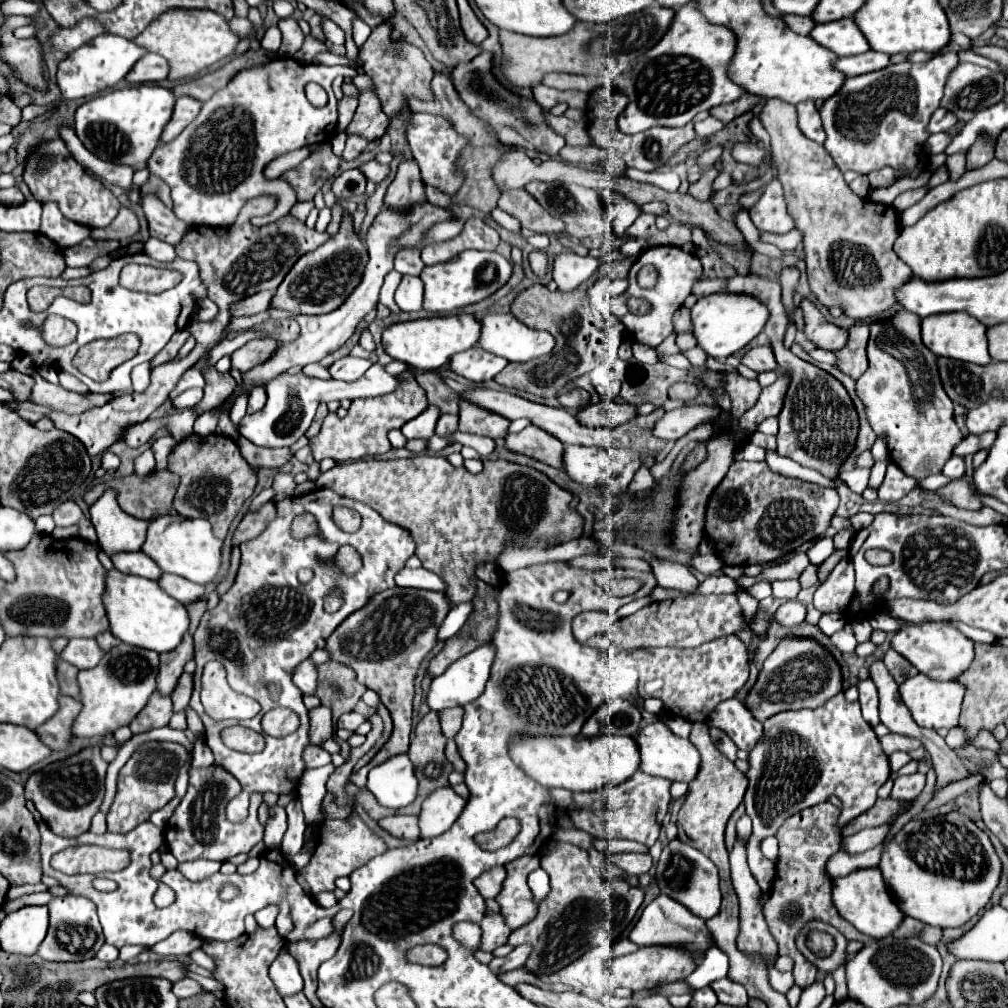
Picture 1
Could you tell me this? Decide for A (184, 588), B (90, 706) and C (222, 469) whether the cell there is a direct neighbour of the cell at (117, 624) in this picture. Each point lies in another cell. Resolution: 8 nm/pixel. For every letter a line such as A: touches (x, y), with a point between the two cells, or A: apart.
A: touches (168, 594)
B: touches (141, 647)
C: apart

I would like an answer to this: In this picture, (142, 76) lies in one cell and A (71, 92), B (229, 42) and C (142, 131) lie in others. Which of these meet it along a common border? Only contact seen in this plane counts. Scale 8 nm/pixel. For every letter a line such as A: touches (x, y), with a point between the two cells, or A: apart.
A: touches (133, 65)
B: touches (164, 59)
C: touches (142, 83)

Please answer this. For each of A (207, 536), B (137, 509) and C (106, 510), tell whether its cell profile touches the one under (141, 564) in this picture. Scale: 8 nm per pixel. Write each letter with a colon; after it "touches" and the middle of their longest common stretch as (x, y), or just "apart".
A: touches (152, 559)
B: apart
C: touches (124, 551)

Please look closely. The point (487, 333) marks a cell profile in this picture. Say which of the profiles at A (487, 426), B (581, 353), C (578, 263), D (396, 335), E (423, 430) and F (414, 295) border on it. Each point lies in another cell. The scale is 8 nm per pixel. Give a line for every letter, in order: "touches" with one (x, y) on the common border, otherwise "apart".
A: apart
B: touches (532, 329)
C: apart
D: touches (480, 330)
E: apart
F: apart

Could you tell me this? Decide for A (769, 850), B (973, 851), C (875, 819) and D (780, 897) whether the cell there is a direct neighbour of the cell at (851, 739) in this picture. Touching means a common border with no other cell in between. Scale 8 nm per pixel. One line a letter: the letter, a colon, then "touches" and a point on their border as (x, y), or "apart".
A: touches (762, 851)
B: apart
C: touches (863, 811)
D: touches (797, 813)

